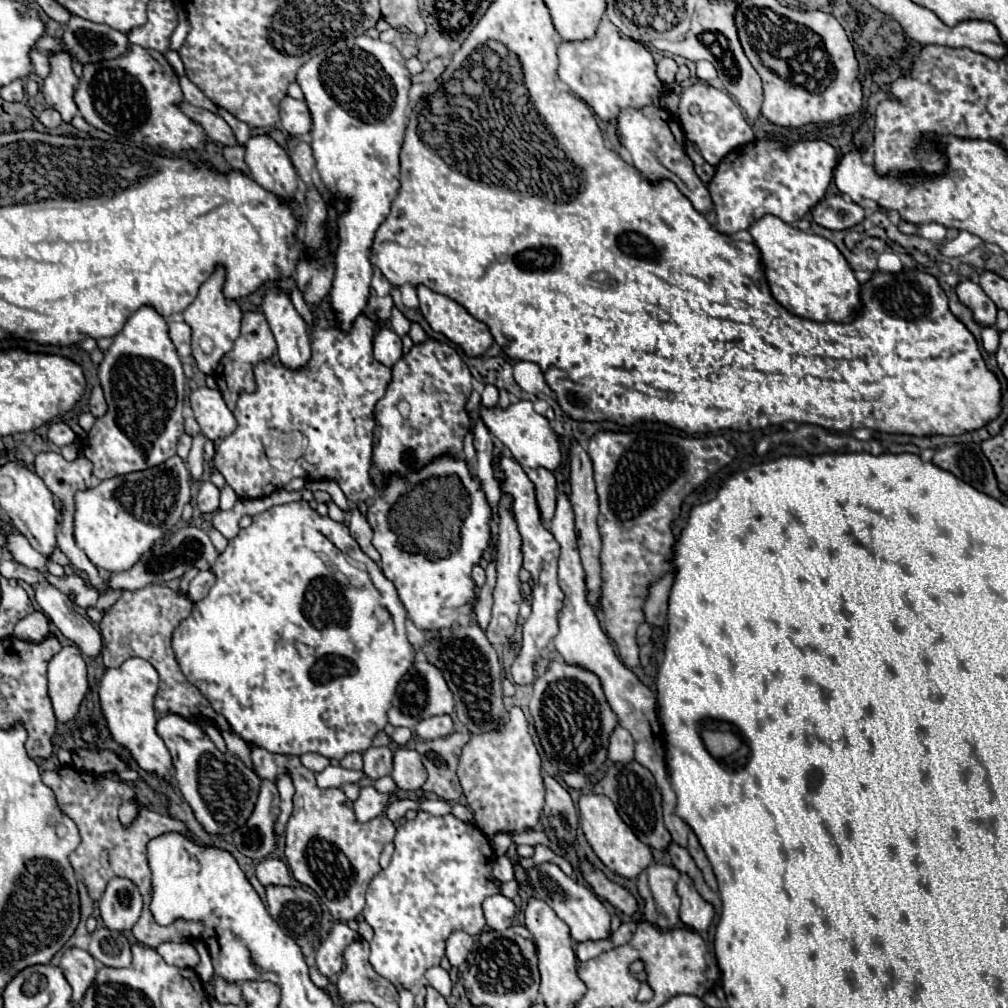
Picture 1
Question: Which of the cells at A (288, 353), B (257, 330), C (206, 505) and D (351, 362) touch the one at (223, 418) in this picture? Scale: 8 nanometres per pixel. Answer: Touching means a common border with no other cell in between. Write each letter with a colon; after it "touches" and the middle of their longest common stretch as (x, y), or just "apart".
A: apart
B: touches (224, 400)
C: apart
D: touches (233, 431)

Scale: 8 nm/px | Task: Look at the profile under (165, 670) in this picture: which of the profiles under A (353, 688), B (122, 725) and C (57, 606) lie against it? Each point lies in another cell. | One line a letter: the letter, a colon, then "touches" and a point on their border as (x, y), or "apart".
A: touches (187, 678)
B: touches (153, 668)
C: touches (101, 640)

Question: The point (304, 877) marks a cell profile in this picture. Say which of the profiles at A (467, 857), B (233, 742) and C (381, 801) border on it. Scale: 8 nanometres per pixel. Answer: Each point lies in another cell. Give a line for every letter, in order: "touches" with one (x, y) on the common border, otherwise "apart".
A: touches (366, 890)
B: touches (250, 756)
C: touches (360, 820)

